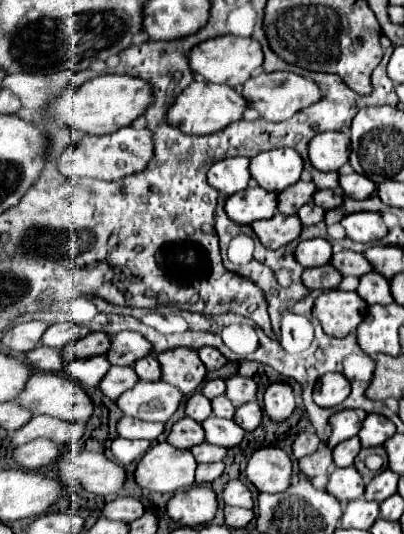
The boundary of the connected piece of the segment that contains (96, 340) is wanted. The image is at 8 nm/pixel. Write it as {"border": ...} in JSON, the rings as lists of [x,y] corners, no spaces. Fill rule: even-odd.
{"border":[[[104,331],[90,333],[84,339],[78,339],[66,347],[66,363],[70,363],[72,359],[80,359],[80,357],[104,355],[108,353],[110,345],[112,345],[112,337],[108,333]]]}

